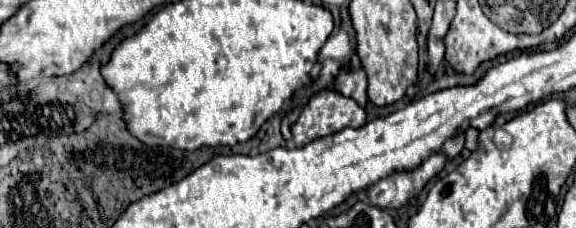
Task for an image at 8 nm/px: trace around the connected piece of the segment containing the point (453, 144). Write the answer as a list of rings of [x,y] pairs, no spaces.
[[[460,133],[451,139],[447,139],[443,145],[443,153],[446,155],[447,160],[452,160],[456,157],[464,148],[465,133]]]

